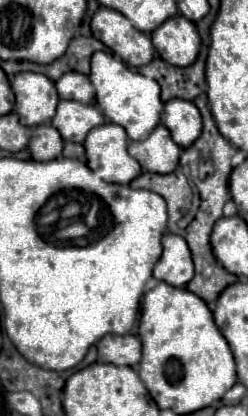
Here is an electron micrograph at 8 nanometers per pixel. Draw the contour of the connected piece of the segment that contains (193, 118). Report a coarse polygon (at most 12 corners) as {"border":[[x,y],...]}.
{"border":[[166,102],[162,124],[188,148],[200,136],[202,118],[194,102]]}

